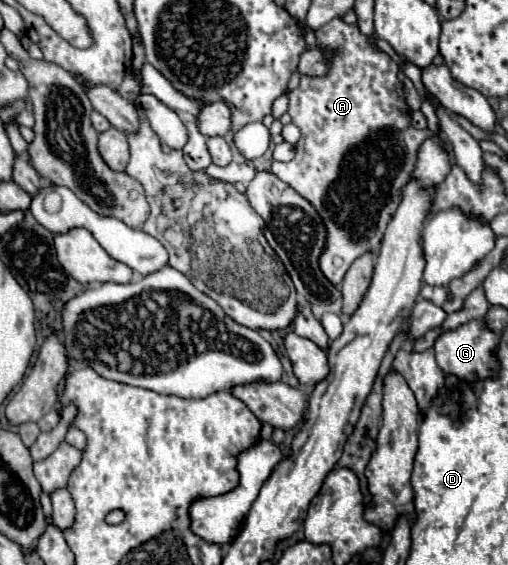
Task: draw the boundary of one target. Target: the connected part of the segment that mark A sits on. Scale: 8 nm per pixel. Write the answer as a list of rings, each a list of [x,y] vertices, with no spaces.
[[[334,18],[326,26],[316,30],[318,46],[328,50],[328,74],[326,76],[302,76],[300,86],[290,92],[288,114],[300,128],[302,136],[296,144],[296,156],[292,162],[272,162],[272,172],[292,186],[300,196],[310,200],[322,216],[328,230],[326,254],[320,258],[320,268],[336,286],[342,282],[348,266],[364,252],[378,252],[386,224],[400,204],[400,188],[410,180],[418,146],[430,136],[430,130],[416,130],[410,126],[410,106],[398,80],[400,66],[380,48],[370,44],[356,26],[344,24]]]

